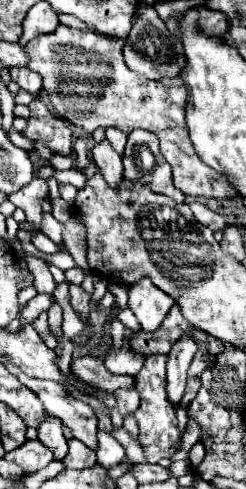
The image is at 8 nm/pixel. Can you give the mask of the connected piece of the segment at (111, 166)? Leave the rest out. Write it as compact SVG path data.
M103 139L93 145L91 153L93 153L93 161L97 163L105 181L109 181L109 185L119 185L119 181L123 177L123 163L121 163L121 157L113 151L111 143L107 139Z

